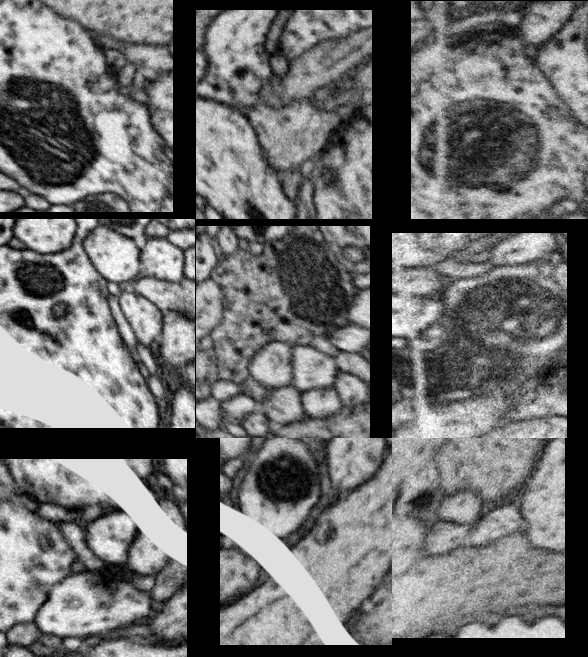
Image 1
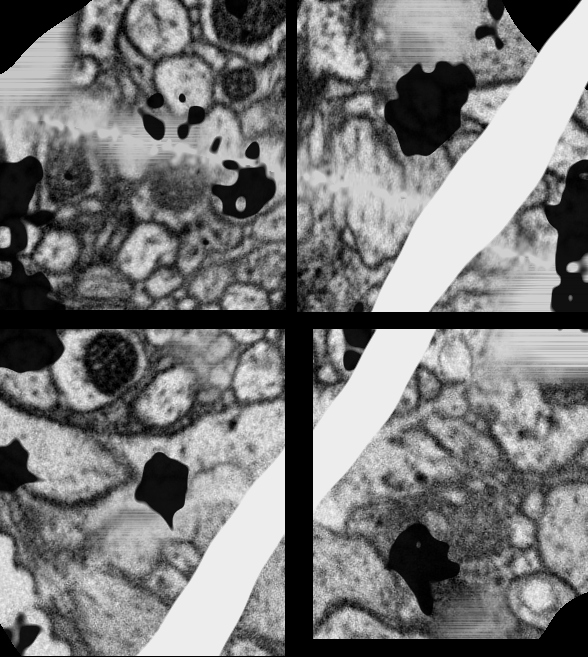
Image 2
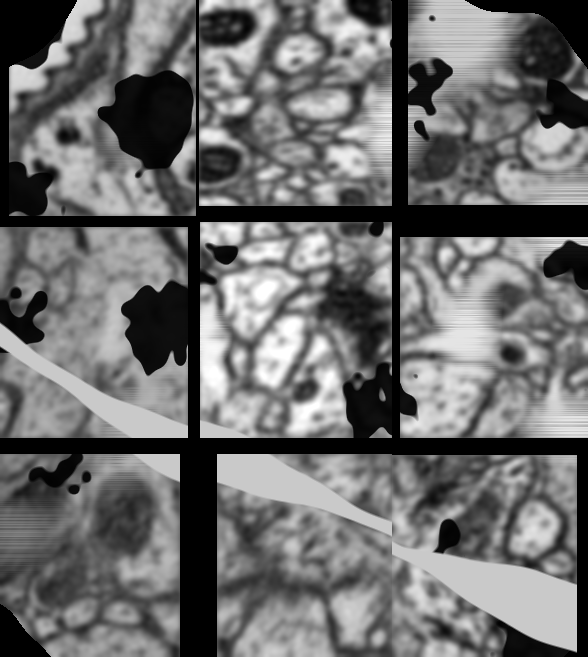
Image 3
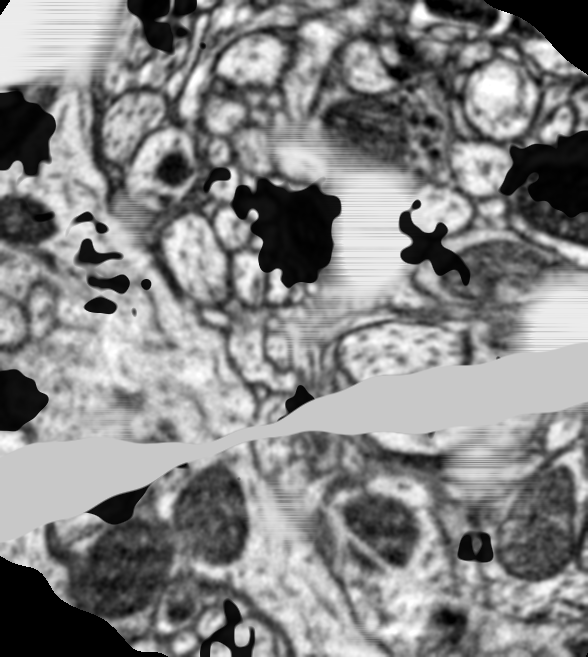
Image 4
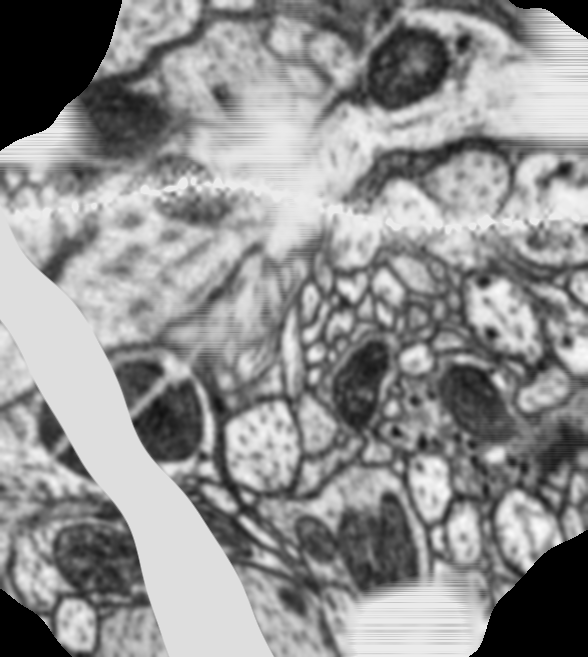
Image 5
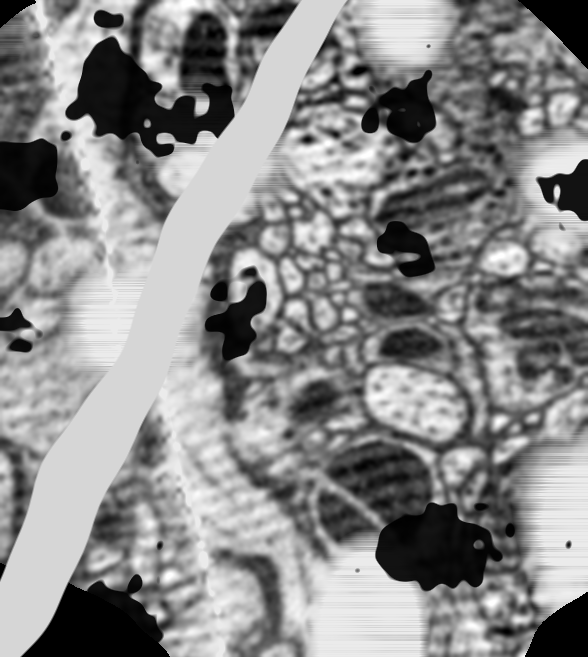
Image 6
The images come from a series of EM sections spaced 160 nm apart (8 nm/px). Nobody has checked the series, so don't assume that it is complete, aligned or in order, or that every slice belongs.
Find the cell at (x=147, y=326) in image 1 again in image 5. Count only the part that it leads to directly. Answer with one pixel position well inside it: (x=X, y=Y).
(x=550, y=386)

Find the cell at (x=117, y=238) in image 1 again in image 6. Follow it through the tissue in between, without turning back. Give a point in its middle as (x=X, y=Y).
(x=561, y=245)

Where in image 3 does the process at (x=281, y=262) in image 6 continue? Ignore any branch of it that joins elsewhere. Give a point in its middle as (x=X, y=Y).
(x=273, y=250)

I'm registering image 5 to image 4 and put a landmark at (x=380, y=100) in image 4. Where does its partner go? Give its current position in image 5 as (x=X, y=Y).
(x=504, y=406)

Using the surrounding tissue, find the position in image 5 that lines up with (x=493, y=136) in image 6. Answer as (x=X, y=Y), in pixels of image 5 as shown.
(x=551, y=454)

